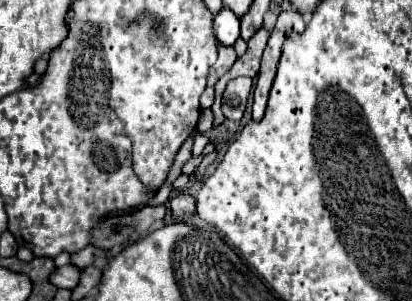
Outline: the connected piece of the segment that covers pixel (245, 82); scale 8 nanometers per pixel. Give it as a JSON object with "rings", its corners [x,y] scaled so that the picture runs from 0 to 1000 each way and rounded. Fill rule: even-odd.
{"rings":[[[575,256],[551,276],[551,296],[541,309],[541,382],[551,395],[585,395],[590,369],[600,355],[600,329],[609,309],[609,262],[604,256]]]}

